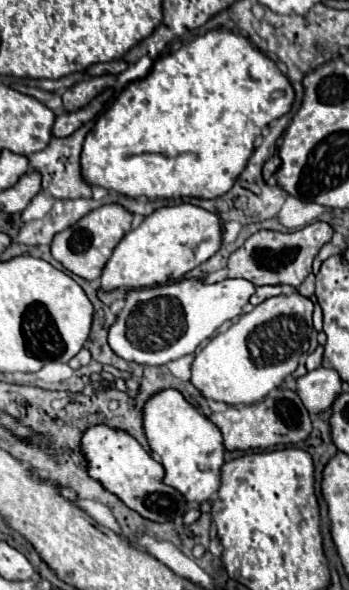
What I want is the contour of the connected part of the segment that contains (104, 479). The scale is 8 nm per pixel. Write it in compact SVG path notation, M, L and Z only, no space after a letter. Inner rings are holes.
M94 425L84 429L80 437L80 451L86 459L86 471L106 491L114 493L126 507L136 511L140 517L156 523L180 523L188 509L186 499L172 487L162 483L164 469L154 461L144 447L126 431L118 431L108 425Z

